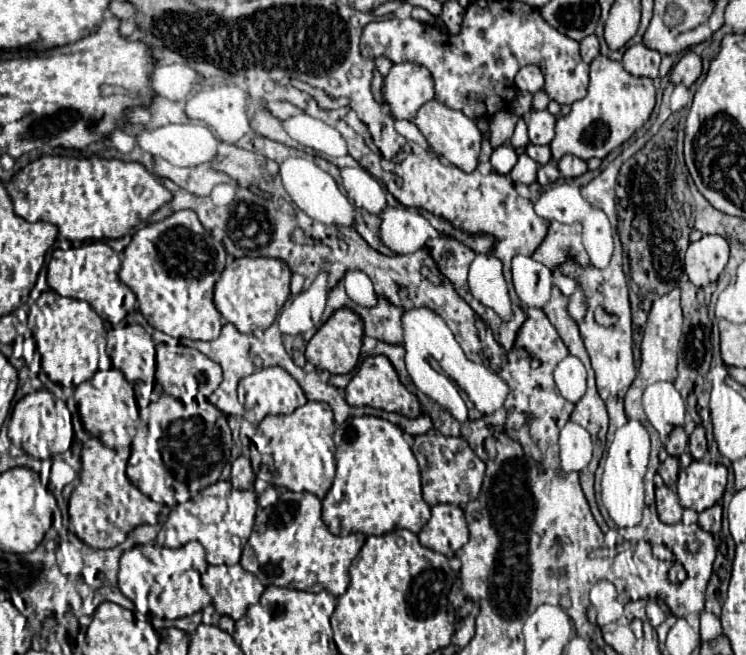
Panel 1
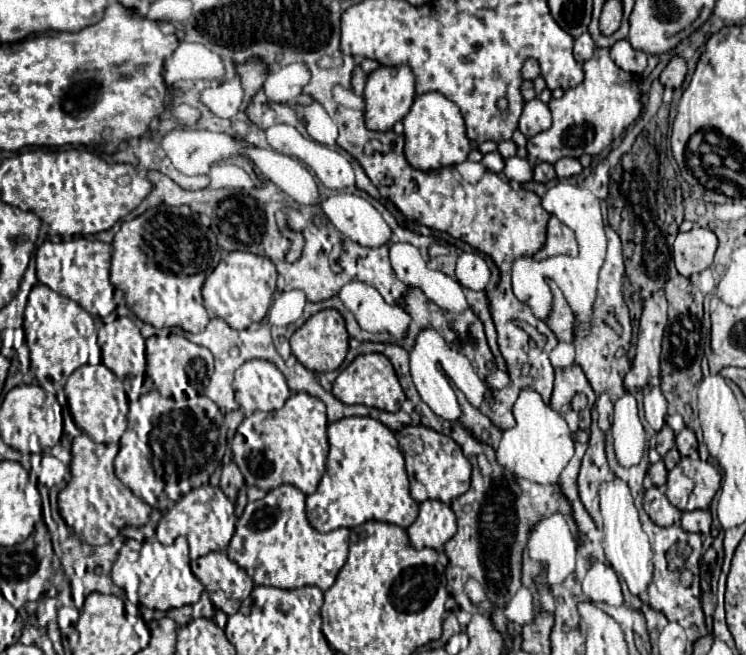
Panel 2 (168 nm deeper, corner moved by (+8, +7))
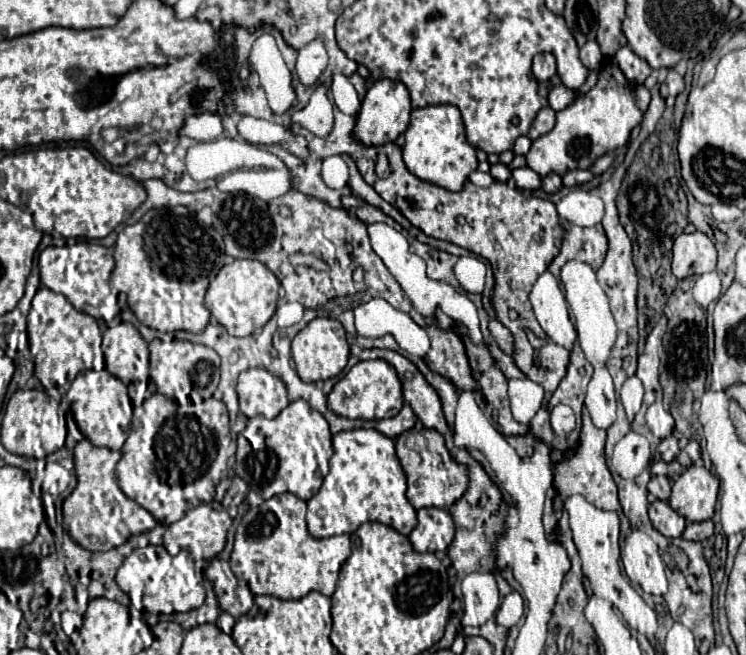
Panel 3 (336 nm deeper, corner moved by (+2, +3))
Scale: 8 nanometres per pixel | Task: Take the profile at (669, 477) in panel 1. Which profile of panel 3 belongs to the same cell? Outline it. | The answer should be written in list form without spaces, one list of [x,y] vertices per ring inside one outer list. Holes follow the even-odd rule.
[[[653,475],[649,485],[647,485],[647,491],[657,499],[667,501],[669,493],[671,493],[671,481],[665,475]]]

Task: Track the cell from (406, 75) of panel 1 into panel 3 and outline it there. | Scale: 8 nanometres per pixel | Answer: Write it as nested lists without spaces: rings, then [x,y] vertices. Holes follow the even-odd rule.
[[[379,79],[369,87],[369,91],[361,103],[361,111],[357,115],[357,125],[353,127],[353,137],[357,137],[357,141],[361,141],[363,145],[391,143],[407,129],[409,115],[411,115],[411,99],[409,99],[407,87],[401,81]]]

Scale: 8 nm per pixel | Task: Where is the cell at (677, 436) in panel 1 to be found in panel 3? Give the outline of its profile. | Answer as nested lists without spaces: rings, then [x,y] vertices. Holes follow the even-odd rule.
[[[671,435],[671,437],[665,437],[665,439],[659,443],[657,451],[659,451],[659,457],[661,457],[665,463],[671,463],[671,461],[677,457],[677,453],[679,453],[677,439],[675,439],[673,435]]]

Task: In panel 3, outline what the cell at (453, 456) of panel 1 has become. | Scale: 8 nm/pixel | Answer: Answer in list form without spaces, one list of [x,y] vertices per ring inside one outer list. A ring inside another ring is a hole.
[[[409,429],[395,439],[399,463],[407,475],[407,499],[415,509],[441,507],[449,509],[467,491],[467,467],[459,465],[447,451],[443,435],[435,429]]]

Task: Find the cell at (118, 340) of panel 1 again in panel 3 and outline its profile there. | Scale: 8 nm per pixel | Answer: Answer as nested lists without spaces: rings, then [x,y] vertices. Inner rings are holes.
[[[119,323],[103,333],[102,350],[105,355],[105,369],[127,385],[128,394],[134,407],[141,406],[145,399],[156,392],[156,386],[149,376],[148,343],[131,323]]]

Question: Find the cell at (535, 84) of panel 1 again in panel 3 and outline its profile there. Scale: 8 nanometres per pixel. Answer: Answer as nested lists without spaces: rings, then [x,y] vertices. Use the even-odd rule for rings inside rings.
[[[539,53],[533,59],[533,75],[537,81],[547,81],[549,77],[555,75],[555,71],[557,71],[557,63],[551,53]]]

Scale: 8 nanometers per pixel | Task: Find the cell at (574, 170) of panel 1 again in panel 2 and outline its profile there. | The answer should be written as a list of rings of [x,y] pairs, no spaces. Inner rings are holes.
[[[563,157],[563,159],[559,159],[555,163],[555,171],[557,171],[559,179],[567,179],[571,175],[581,173],[581,163],[577,159],[573,159],[573,157]]]

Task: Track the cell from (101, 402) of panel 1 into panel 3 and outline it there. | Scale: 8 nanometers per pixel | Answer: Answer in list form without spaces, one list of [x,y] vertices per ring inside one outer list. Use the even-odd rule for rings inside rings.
[[[105,369],[101,373],[86,370],[75,377],[71,389],[68,390],[60,406],[67,408],[66,413],[71,412],[75,417],[75,423],[83,433],[83,439],[91,441],[95,447],[119,451],[122,456],[121,449],[131,431],[133,415],[141,411],[141,406],[132,405],[127,386],[121,380],[115,379],[111,373],[107,373]]]

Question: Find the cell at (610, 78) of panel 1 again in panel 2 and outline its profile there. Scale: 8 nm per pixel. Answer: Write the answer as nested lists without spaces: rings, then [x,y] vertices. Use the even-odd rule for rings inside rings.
[[[595,49],[591,61],[583,63],[583,71],[583,83],[567,89],[561,99],[549,101],[553,125],[527,141],[531,163],[555,163],[561,157],[581,157],[583,153],[597,155],[641,115],[639,79],[619,69],[609,57],[609,49]]]

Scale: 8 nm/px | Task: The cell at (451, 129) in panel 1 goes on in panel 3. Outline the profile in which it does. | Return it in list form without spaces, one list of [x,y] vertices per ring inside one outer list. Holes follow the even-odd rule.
[[[453,105],[415,109],[411,113],[411,121],[405,131],[403,161],[409,173],[419,177],[421,181],[429,181],[449,191],[461,191],[469,173],[477,169],[477,157],[475,149],[465,139],[465,129],[459,109]]]

